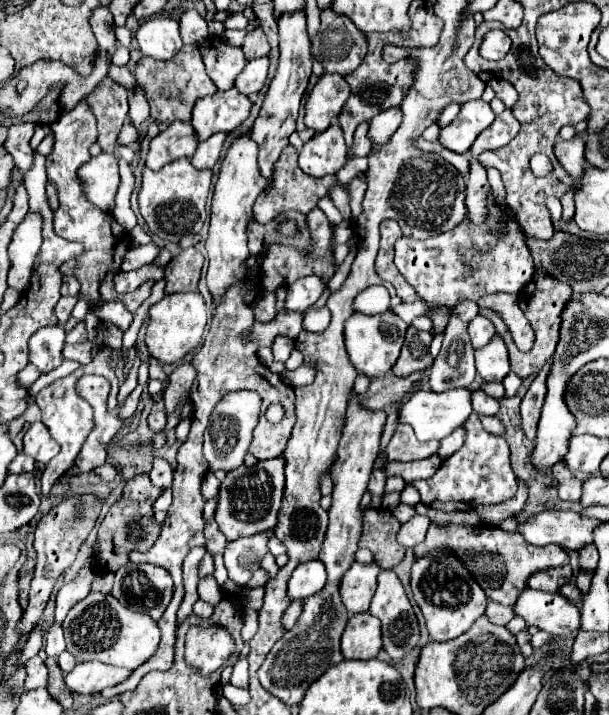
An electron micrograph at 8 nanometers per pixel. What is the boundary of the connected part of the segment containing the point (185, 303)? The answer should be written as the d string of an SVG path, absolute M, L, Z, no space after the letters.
M183 292L183 294L165 296L161 302L157 302L149 310L149 324L147 324L149 354L155 356L161 364L181 362L191 350L199 346L205 322L207 322L207 312L205 312L205 302L199 292Z

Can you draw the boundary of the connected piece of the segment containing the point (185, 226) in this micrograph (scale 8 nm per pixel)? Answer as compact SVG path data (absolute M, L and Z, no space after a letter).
M189 158L175 160L161 170L143 170L143 188L139 192L139 210L153 234L163 240L179 242L187 232L197 234L207 218L207 196L211 190L211 170L197 170Z

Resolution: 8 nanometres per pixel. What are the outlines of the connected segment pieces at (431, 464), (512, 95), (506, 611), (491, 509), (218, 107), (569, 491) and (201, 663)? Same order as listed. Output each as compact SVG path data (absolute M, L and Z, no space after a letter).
M437 454L433 458L429 456L429 458L411 462L389 462L385 465L385 474L387 477L401 476L406 482L428 479L433 472L437 472L441 462L443 460Z
M491 78L491 80L489 80L489 86L495 90L497 98L501 98L501 100L505 102L507 108L513 108L513 104L519 100L517 90L515 90L509 82L505 82L503 78Z
M489 602L485 616L487 616L493 624L503 624L503 626L505 626L505 624L515 616L515 612L513 612L511 606L503 606L503 604L497 604L497 602Z
M519 480L519 490L515 494L513 500L507 500L505 504L493 504L493 506L481 506L477 508L479 516L483 520L491 520L491 522L499 522L499 520L505 520L505 518L511 518L515 512L523 510L525 502L527 502L527 496L529 496L529 486Z
M237 88L217 92L197 100L193 108L193 128L197 140L207 140L215 132L233 132L251 112L253 102Z
M557 462L555 466L553 466L553 474L555 474L555 478L559 480L559 498L561 500L571 500L571 502L579 502L579 498L581 498L581 488L583 488L583 484L581 484L581 480L577 480L565 466L563 466L563 462Z
M191 628L187 632L185 660L191 666L197 666L201 674L211 674L221 668L234 653L234 641L225 628Z

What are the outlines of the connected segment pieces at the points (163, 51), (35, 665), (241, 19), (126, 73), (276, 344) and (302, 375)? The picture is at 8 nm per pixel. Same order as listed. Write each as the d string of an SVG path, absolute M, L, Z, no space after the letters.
M153 16L137 30L137 42L145 56L155 60L171 60L183 46L179 22L165 16Z
M35 656L27 664L27 680L25 680L25 690L37 690L47 686L47 666L41 656Z
M233 12L227 20L225 20L225 28L247 28L247 18L243 12Z
M111 66L111 68L109 68L109 78L111 78L115 84L123 86L129 94L131 94L131 92L135 90L135 86L137 86L137 82L135 82L135 78L133 78L133 74L131 74L131 70L129 70L127 66L123 66L123 68Z
M277 336L277 338L273 340L271 348L274 361L285 362L285 360L289 358L291 350L295 348L295 344L293 344L293 340L287 338L287 336Z
M303 364L303 368L299 368L299 370L281 372L281 378L287 380L287 384L291 384L293 388L295 386L305 386L305 384L313 382L313 368L309 368L309 364Z

